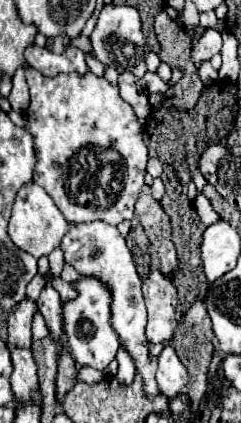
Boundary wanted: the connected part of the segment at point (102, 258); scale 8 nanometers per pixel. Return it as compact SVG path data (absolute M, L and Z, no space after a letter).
M91 221L91 223L69 223L69 233L61 241L61 249L65 253L65 263L73 265L81 277L95 277L99 279L111 293L111 327L121 339L121 345L131 355L135 363L135 373L143 381L143 393L147 399L155 399L161 391L155 381L157 357L149 353L147 337L145 337L145 323L147 311L145 301L141 295L141 277L135 271L133 253L125 243L125 237L119 233L117 227L105 221Z

